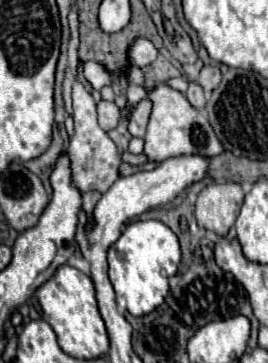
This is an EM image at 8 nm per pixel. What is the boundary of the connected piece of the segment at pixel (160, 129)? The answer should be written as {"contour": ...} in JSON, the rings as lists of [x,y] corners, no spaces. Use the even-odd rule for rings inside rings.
{"contour":[[[156,83],[152,91],[148,93],[148,99],[152,101],[152,113],[150,123],[144,137],[144,153],[150,161],[162,161],[178,155],[204,155],[204,157],[216,157],[222,153],[222,145],[216,139],[206,113],[196,111],[184,93],[172,89],[168,83]]]}

